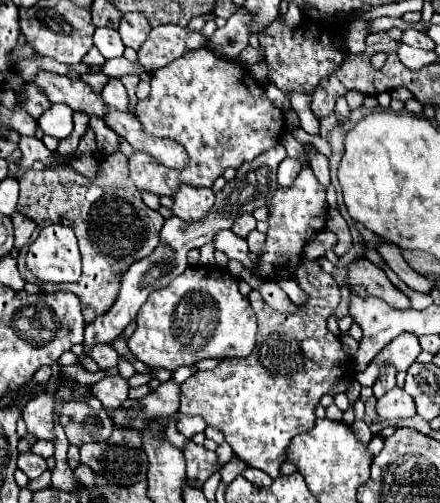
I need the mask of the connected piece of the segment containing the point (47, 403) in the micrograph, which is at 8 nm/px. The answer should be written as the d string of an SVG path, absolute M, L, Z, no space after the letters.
M41 393L33 397L21 411L23 421L27 425L27 431L35 433L37 439L45 441L55 441L55 431L53 431L53 417L55 417L55 405L61 401L59 395L51 393Z

